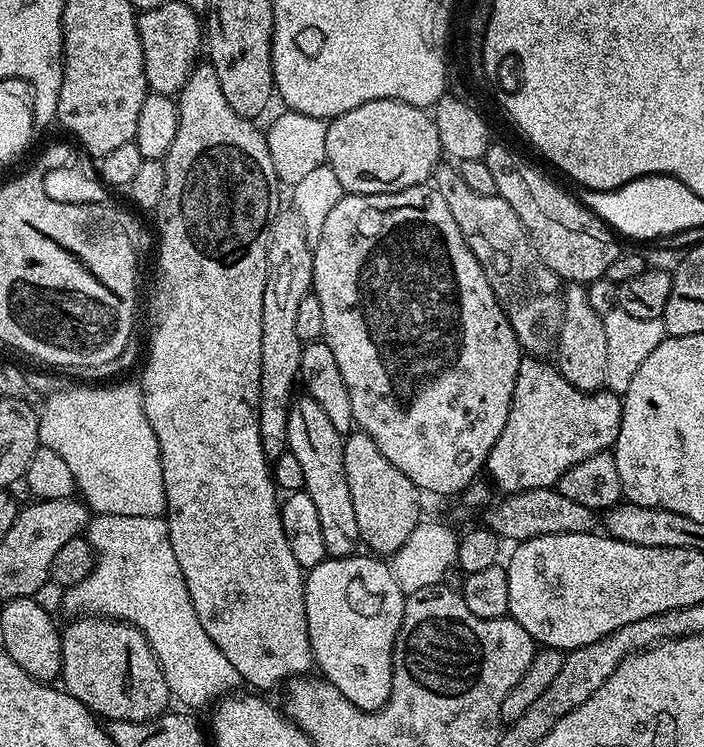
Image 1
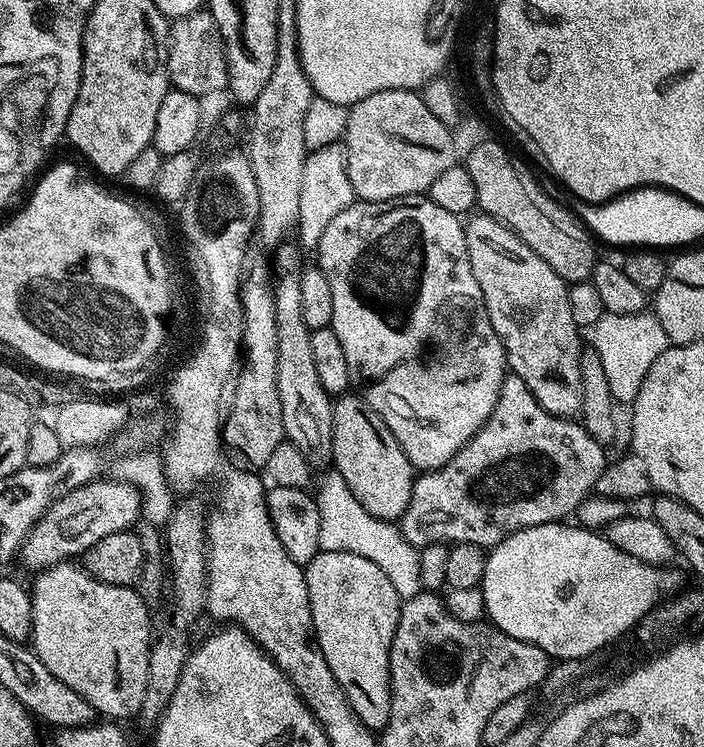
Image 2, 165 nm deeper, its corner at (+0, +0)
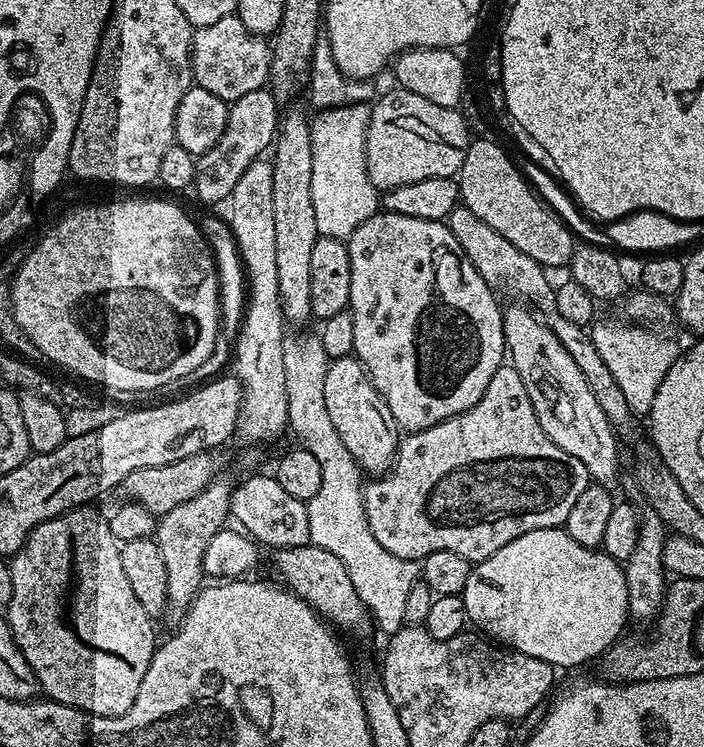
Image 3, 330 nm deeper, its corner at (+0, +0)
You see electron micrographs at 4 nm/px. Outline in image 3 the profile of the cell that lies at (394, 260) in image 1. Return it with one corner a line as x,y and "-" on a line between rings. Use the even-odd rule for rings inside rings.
380,210
362,222
346,243
350,256
348,308
354,322
352,350
390,406
397,425
408,434
421,432
474,407
506,360
504,314
497,293
474,270
474,262
466,258
447,223

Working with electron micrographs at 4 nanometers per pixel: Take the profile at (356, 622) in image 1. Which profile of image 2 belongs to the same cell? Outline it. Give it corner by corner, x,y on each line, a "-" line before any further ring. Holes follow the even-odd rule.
320,551
304,568
304,577
314,618
316,641
322,650
322,658
326,658
326,666
330,666
334,678
338,678
338,686
342,686
342,694
346,694
350,706
354,706
354,714
362,718
366,727
383,730
390,722
392,713
392,643
400,621
400,595
394,586
390,586
390,578
386,578
386,574
382,574
374,562
358,558
358,554

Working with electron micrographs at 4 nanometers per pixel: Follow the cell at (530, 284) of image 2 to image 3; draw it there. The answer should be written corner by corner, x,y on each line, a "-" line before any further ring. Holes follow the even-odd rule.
520,302
509,305
503,309
504,346
511,367
518,370
522,386
526,386
526,394
530,394
542,430
554,446
562,446
566,454
574,454
574,458
586,466
589,481
611,485
611,480
620,472
620,452
616,449
618,436
594,398
585,375
531,307

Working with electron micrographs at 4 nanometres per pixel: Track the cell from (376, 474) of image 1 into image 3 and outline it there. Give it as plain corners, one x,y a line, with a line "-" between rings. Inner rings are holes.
355,355
343,356
331,361
326,370
326,378
322,390
326,393
326,411
330,413
330,422
334,422
334,430
338,430
338,438
342,438
342,446
350,450
354,462
358,462
361,470
368,474
383,474
396,461
396,449
401,437
396,436
398,425
390,414
390,406
378,394
374,382

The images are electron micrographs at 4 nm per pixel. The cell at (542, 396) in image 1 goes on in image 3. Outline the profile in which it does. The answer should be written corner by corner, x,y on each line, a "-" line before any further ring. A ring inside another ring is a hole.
501,366
490,378
490,386
486,386
486,394
470,410
458,414
454,418
446,418
434,426
430,426
421,432
413,432
401,439
399,448
396,449
396,461
387,472
369,479
364,484
364,509
366,518
370,522
370,530
374,530
374,538
378,538
378,546
390,550
390,554
398,554
398,558
406,558
417,562
423,561
424,557
434,554
438,550
450,550
453,554
462,554
469,562
479,562
490,558
506,542
514,542
522,534
530,530
542,530
543,528
559,528
567,521
574,502
582,495
590,483
586,466
574,458
574,454
566,454
562,446
554,446
550,438
542,430
538,422
538,414
534,414
534,406
530,402
530,394
526,394
526,386
522,386
522,378
518,370
511,366

